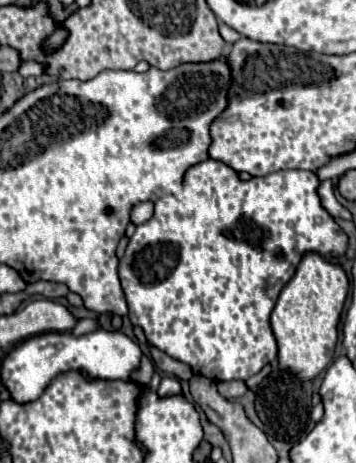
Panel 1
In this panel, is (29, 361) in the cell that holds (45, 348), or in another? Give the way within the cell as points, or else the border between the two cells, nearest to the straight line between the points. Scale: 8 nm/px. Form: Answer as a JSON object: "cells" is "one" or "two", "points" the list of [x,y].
{"cells":"one","points":[[39,357]]}

